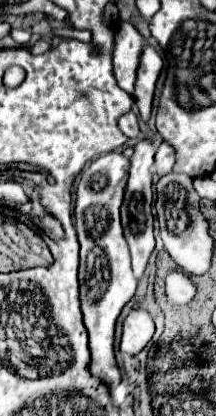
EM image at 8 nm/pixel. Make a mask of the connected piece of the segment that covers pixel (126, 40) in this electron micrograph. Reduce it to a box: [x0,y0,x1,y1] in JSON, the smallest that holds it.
[114,22,146,94]

